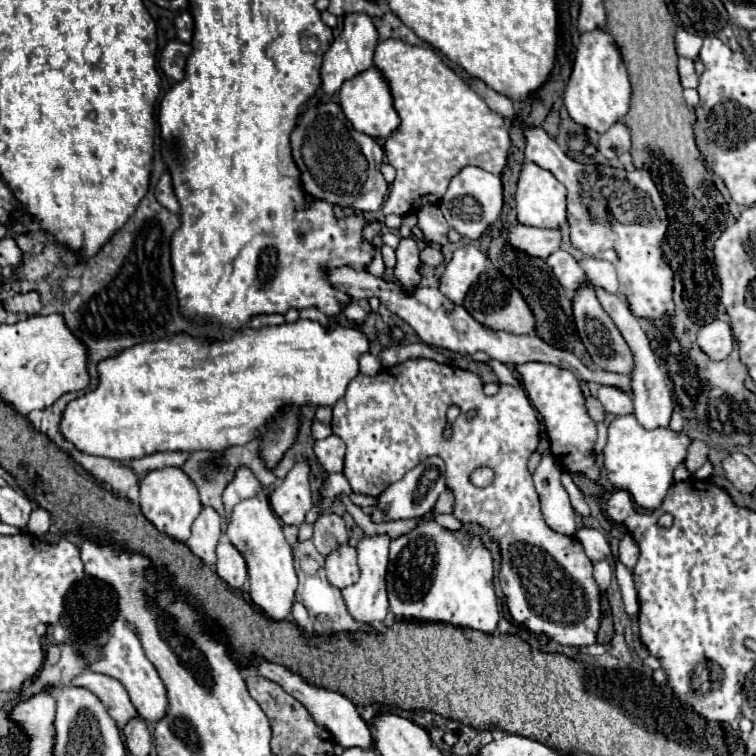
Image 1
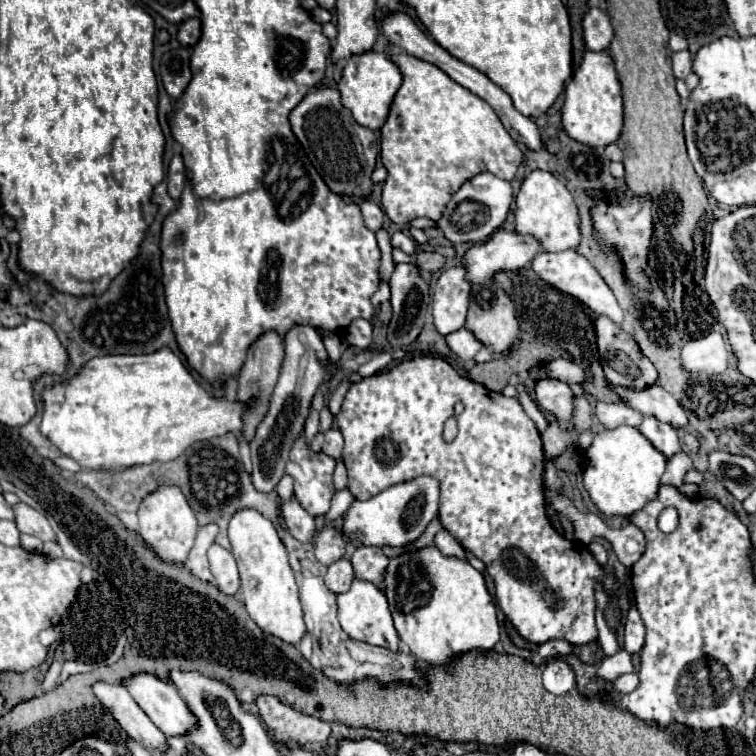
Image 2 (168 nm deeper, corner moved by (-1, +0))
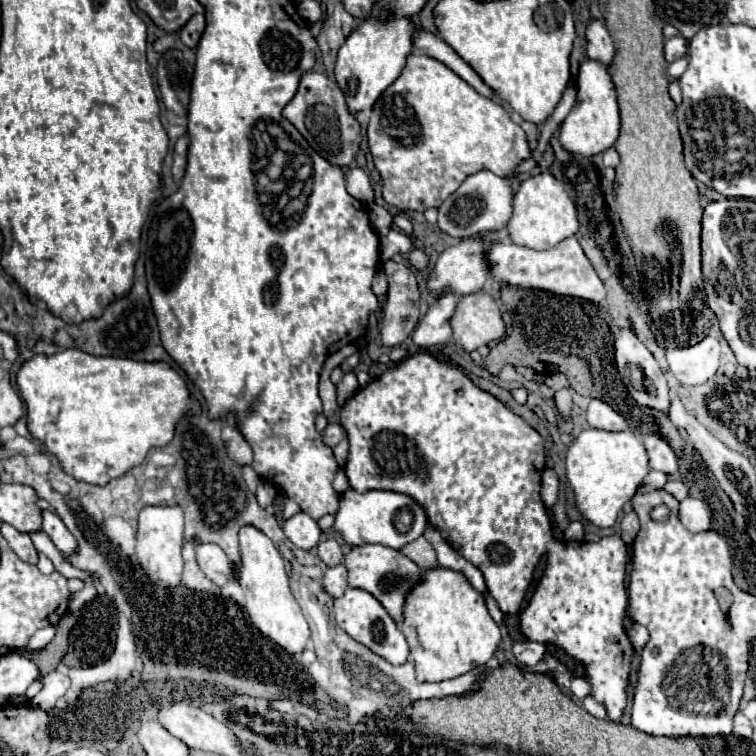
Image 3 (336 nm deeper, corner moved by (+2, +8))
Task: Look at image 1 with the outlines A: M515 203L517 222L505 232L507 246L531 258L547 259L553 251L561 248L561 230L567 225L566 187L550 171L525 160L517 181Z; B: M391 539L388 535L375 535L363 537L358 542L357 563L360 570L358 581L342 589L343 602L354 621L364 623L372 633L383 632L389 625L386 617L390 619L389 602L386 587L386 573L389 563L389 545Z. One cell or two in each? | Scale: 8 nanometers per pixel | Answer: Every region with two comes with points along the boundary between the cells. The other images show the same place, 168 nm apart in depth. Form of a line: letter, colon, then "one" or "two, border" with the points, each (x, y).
A: two, border (517, 222), (527, 226), (561, 229)
B: one

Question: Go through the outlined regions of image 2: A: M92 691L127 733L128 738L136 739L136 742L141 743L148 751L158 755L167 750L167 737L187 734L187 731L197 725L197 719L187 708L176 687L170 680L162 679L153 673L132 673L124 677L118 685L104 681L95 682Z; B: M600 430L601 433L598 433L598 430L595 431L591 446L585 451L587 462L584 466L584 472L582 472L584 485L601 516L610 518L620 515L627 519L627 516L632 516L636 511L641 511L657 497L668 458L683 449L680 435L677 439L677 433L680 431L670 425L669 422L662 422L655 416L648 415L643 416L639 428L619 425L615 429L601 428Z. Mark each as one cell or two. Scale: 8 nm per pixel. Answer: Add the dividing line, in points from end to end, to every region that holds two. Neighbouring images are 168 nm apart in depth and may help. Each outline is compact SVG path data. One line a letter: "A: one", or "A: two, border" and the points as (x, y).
A: two, border (122, 683), (122, 686), (134, 702), (166, 737)
B: two, border (638, 428), (652, 444), (667, 458)

